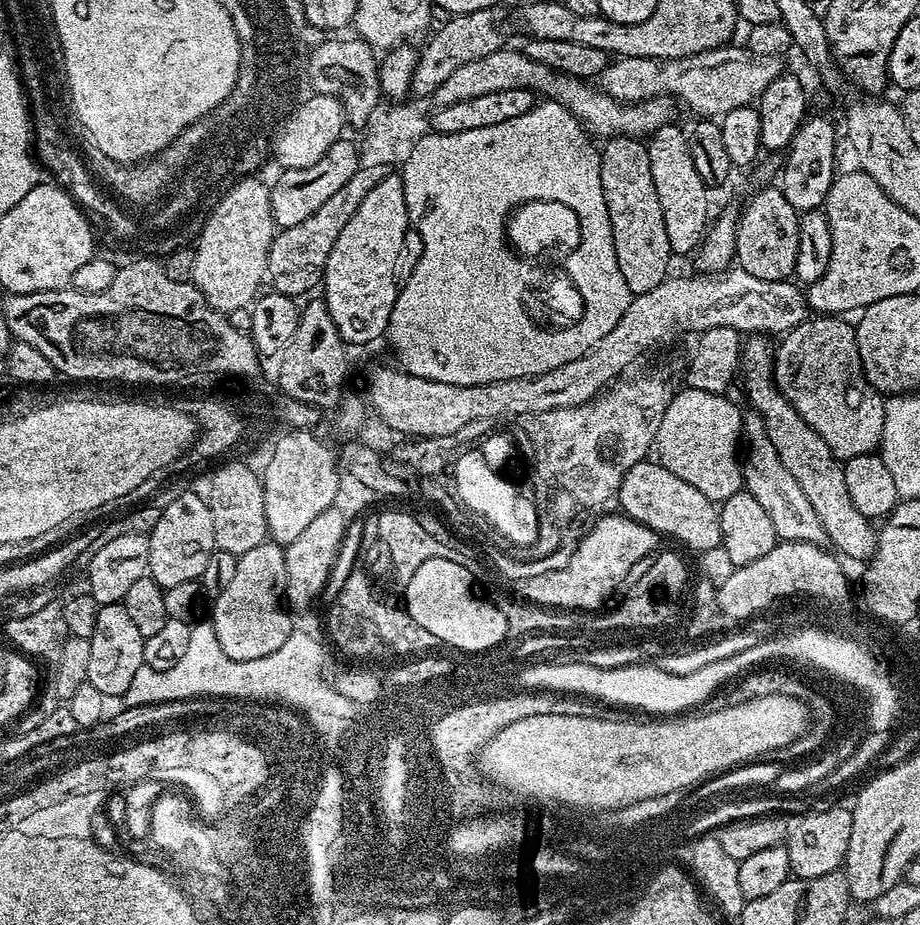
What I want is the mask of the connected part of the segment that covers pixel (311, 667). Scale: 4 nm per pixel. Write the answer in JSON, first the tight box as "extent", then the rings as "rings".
{"extent":[122,622,356,729],"rings":[[[196,622],[190,630],[190,647],[186,655],[170,666],[170,670],[150,670],[143,667],[134,674],[130,686],[122,700],[127,707],[138,707],[165,697],[184,696],[190,692],[232,692],[245,695],[275,696],[287,707],[298,708],[306,714],[305,719],[311,729],[318,729],[327,721],[342,720],[343,713],[351,715],[356,709],[355,701],[349,697],[337,696],[319,680],[319,669],[328,658],[323,646],[306,630],[294,628],[282,646],[264,658],[254,658],[250,662],[238,662],[229,658],[218,646],[214,626],[210,622]]]}

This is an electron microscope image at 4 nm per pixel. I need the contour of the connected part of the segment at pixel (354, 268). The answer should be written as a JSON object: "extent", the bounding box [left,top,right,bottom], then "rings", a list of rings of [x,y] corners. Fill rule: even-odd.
{"extent":[322,174,410,344],"rings":[[[391,174],[382,178],[382,182],[359,203],[324,266],[322,299],[345,344],[372,344],[387,333],[398,291],[396,263],[404,252],[408,232],[410,236],[402,178],[399,174]]]}

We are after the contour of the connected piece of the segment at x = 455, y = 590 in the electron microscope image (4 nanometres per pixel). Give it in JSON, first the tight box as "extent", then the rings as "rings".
{"extent":[408,560,508,654],"rings":[[[432,560],[432,564],[424,564],[424,568],[416,572],[412,588],[408,588],[408,604],[412,604],[410,618],[432,628],[436,636],[444,636],[444,646],[460,648],[464,654],[471,648],[484,648],[485,643],[490,648],[503,645],[508,636],[504,608],[495,608],[487,599],[476,604],[476,600],[468,596],[468,576],[464,576],[456,564],[444,564],[444,560]]]}

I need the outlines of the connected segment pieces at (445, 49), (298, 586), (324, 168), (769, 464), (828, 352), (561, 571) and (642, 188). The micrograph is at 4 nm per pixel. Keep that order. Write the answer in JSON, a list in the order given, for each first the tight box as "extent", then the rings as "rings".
[{"extent":[411,8,501,97],"rings":[[[491,8],[462,12],[448,18],[436,33],[433,31],[427,37],[429,40],[424,52],[422,48],[419,53],[416,69],[412,75],[411,95],[431,97],[438,90],[438,86],[442,86],[442,82],[446,82],[446,78],[450,78],[454,70],[466,66],[466,62],[478,62],[478,58],[486,58],[486,54],[501,51],[500,24],[496,21],[496,14]]]},{"extent":[284,507,350,613],"rings":[[[334,507],[322,510],[318,518],[314,518],[284,548],[284,561],[286,562],[286,604],[293,613],[304,612],[320,596],[320,591],[328,584],[328,575],[332,572],[332,567],[336,564],[336,559],[340,556],[340,547],[344,544],[344,531],[350,524],[349,517],[344,516],[341,510]]]},{"extent":[270,138,361,229],"rings":[[[341,138],[334,142],[326,154],[314,163],[301,169],[283,169],[276,180],[276,185],[271,185],[270,210],[276,223],[277,229],[292,227],[303,222],[310,214],[314,214],[325,201],[337,193],[346,182],[353,177],[361,167],[360,149],[353,145],[347,138]]]},{"extent":[742,410,826,545],"rings":[[[754,410],[743,413],[742,436],[746,444],[748,440],[748,453],[743,453],[742,456],[744,488],[761,503],[766,514],[770,514],[777,541],[823,545],[826,540],[824,527],[822,522],[818,522],[818,514],[814,514],[814,506],[810,506],[806,494],[802,494],[802,486],[794,482],[794,474],[790,474],[786,466],[782,466],[782,458],[778,458],[778,450],[774,450],[762,418]]]},{"extent":[774,314,885,462],"rings":[[[816,314],[807,320],[803,320],[798,326],[794,326],[789,332],[783,333],[784,340],[774,348],[774,371],[776,374],[776,385],[780,388],[781,394],[794,406],[794,410],[798,410],[798,414],[802,414],[802,418],[806,418],[806,422],[810,422],[810,426],[814,426],[814,430],[818,430],[818,434],[822,434],[822,442],[826,442],[826,446],[830,446],[830,450],[842,462],[850,458],[858,458],[858,454],[870,454],[876,452],[880,446],[882,438],[882,430],[884,429],[884,401],[885,397],[876,391],[876,387],[868,381],[862,366],[862,358],[858,354],[858,342],[856,341],[856,329],[851,323],[847,324],[847,319],[841,318],[836,314]]]},{"extent":[533,515,661,610],"rings":[[[615,515],[604,516],[593,526],[591,535],[581,540],[568,564],[536,574],[533,604],[549,610],[596,610],[661,547],[659,532],[626,515]]]},{"extent":[599,136,674,296],"rings":[[[614,136],[603,141],[599,149],[602,194],[606,198],[606,210],[610,210],[610,230],[614,230],[614,255],[618,258],[618,270],[626,278],[626,286],[633,296],[646,294],[667,280],[668,267],[674,263],[670,250],[670,237],[666,235],[666,218],[662,218],[662,202],[658,202],[658,190],[654,190],[654,174],[650,174],[650,154],[643,139],[630,136]]]}]

